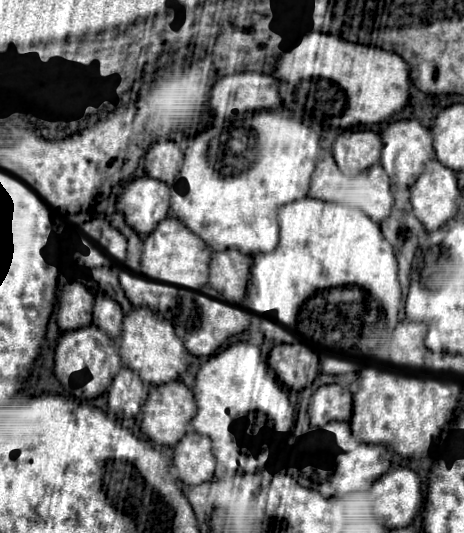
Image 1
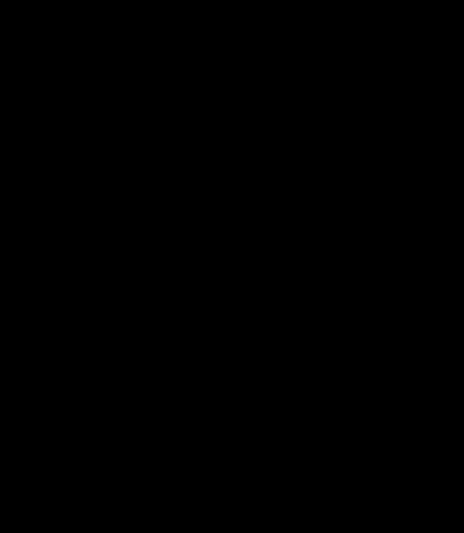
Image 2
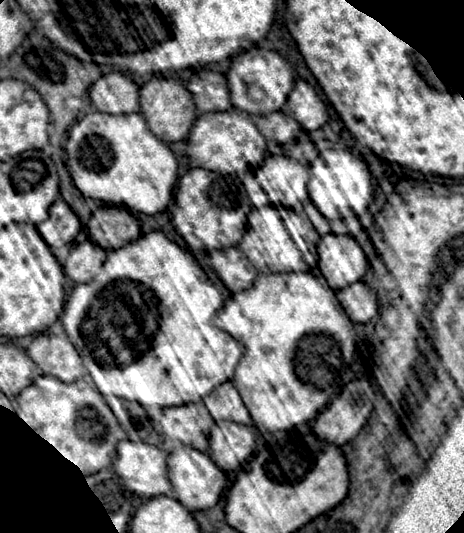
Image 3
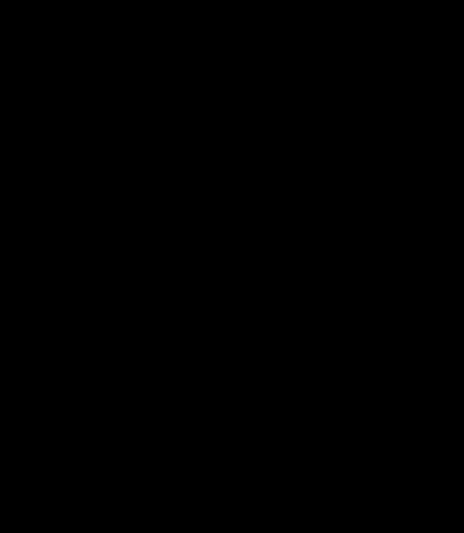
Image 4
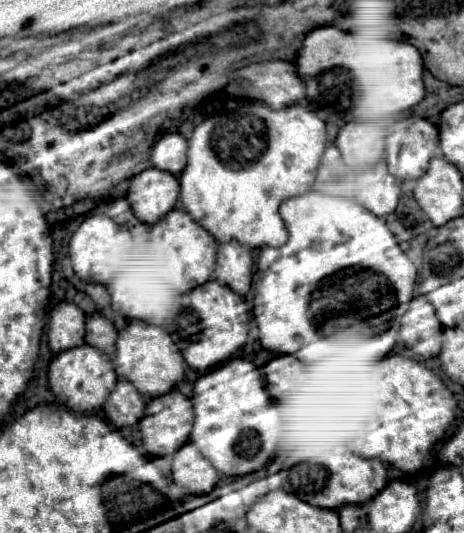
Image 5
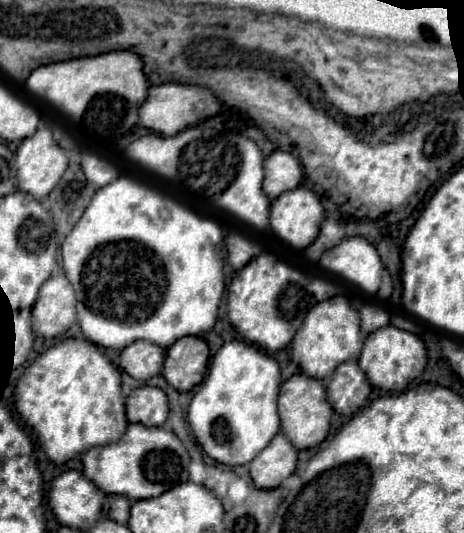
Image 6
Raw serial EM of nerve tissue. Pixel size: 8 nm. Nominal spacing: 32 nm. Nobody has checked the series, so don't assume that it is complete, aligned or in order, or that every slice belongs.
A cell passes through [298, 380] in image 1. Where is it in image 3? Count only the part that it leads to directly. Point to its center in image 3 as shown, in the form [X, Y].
[111, 228]

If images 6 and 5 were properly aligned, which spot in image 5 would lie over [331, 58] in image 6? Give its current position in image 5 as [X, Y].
[127, 50]

